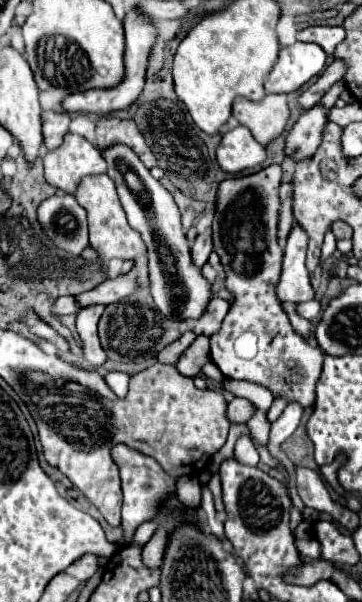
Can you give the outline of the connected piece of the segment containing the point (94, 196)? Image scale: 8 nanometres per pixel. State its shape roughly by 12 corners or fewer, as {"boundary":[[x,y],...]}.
{"boundary":[[88,176],[76,200],[88,212],[90,246],[106,270],[112,258],[146,254],[114,182]]}

